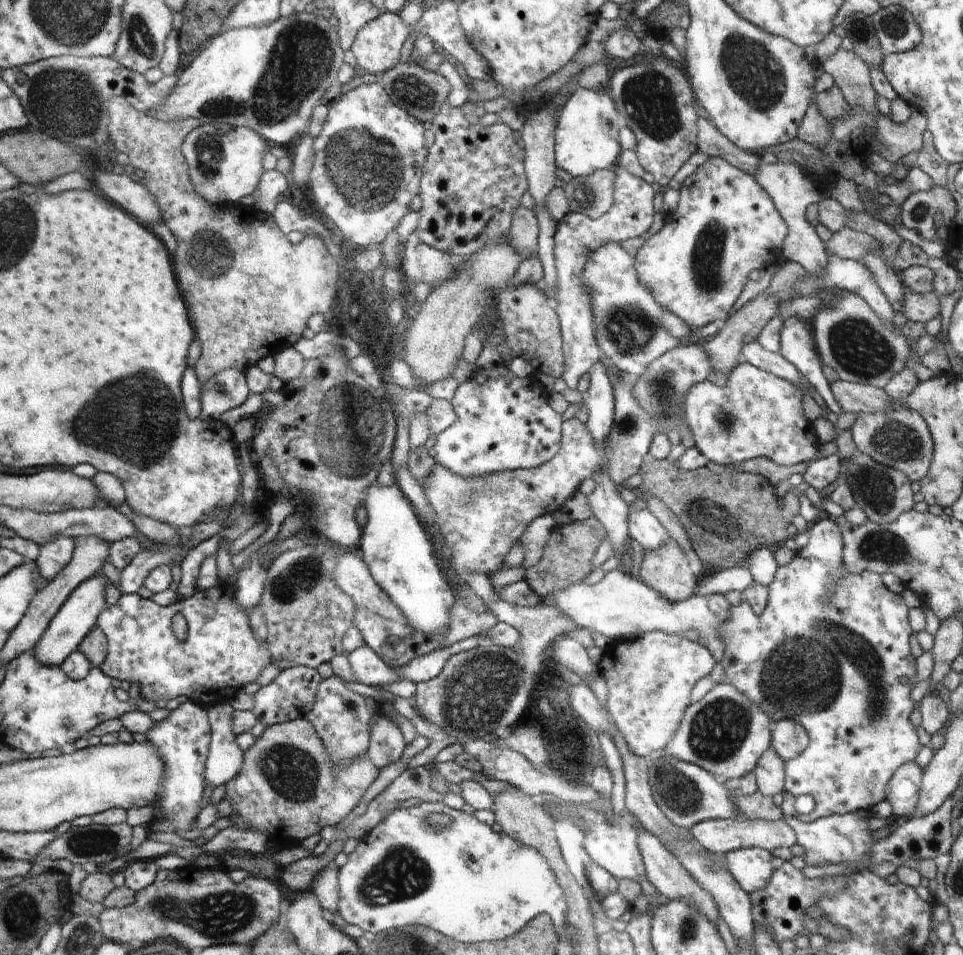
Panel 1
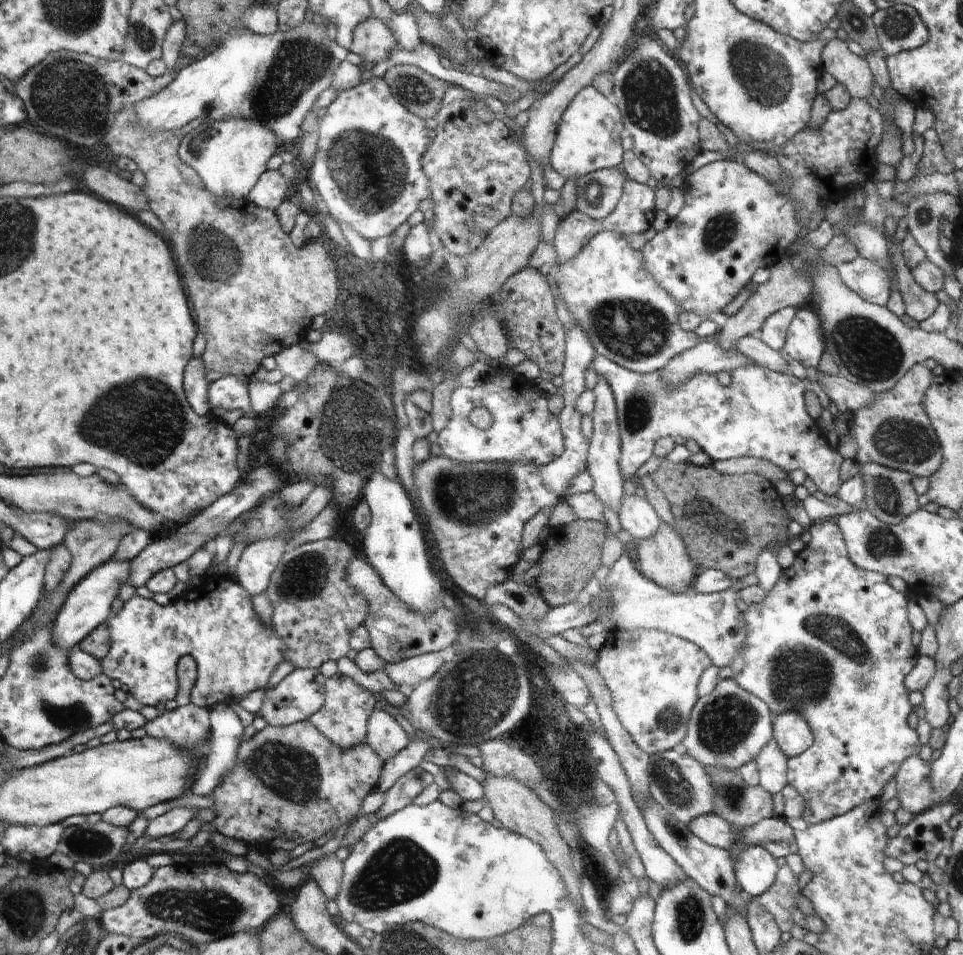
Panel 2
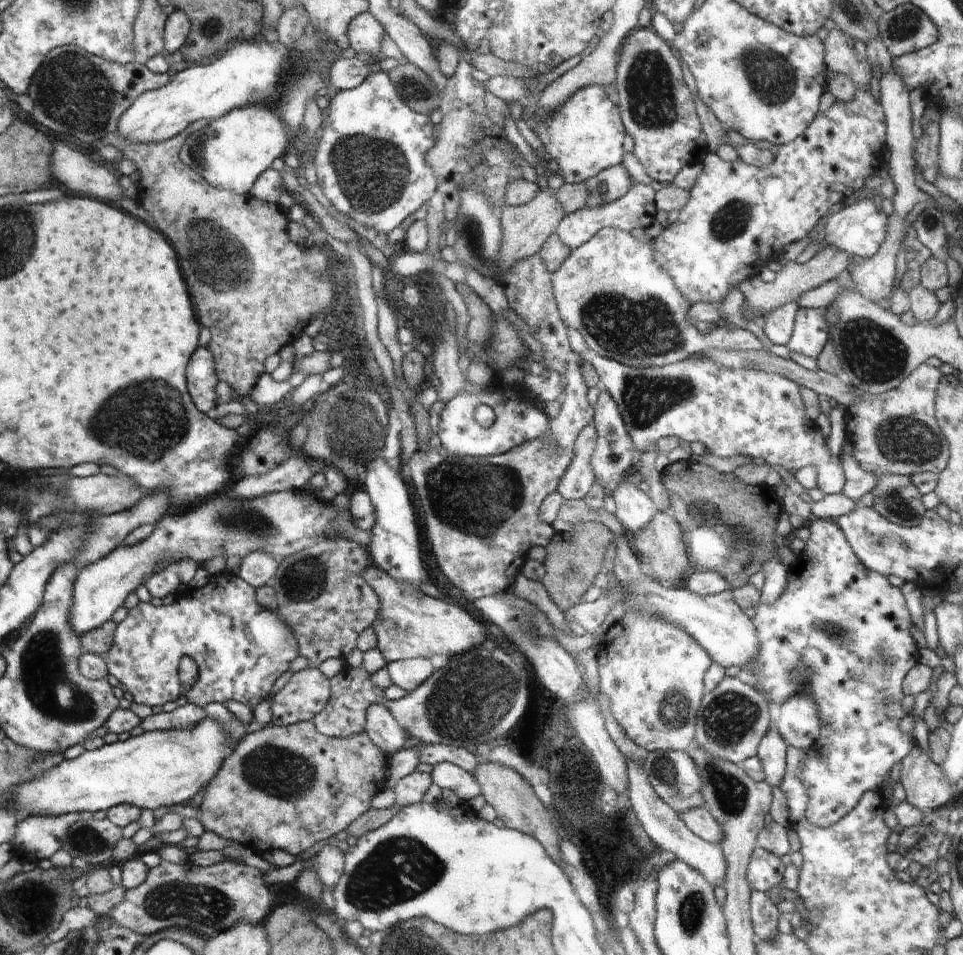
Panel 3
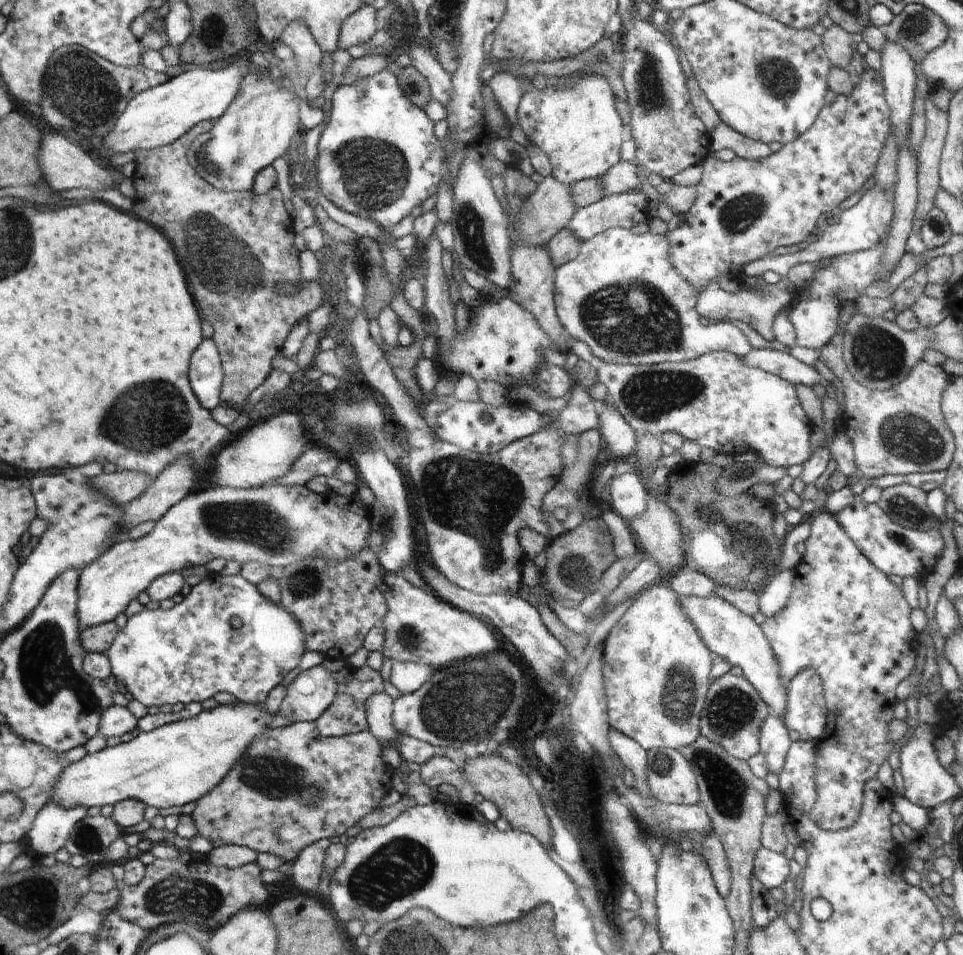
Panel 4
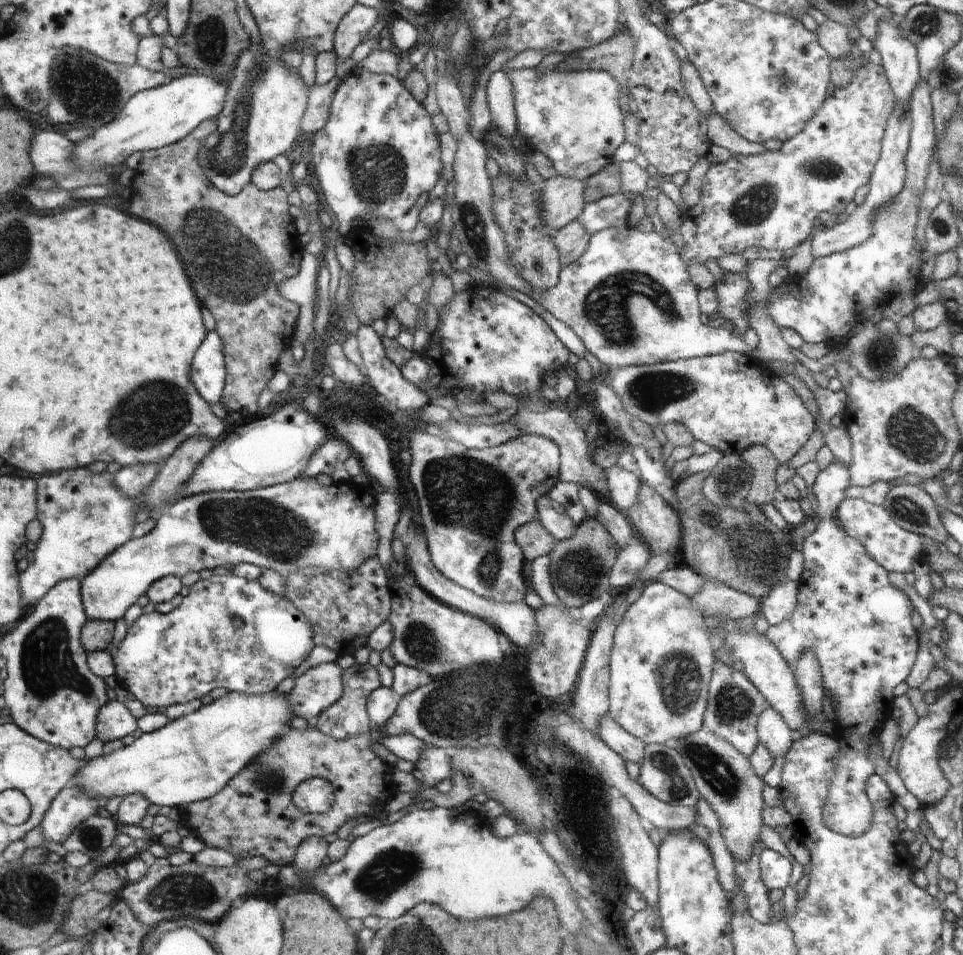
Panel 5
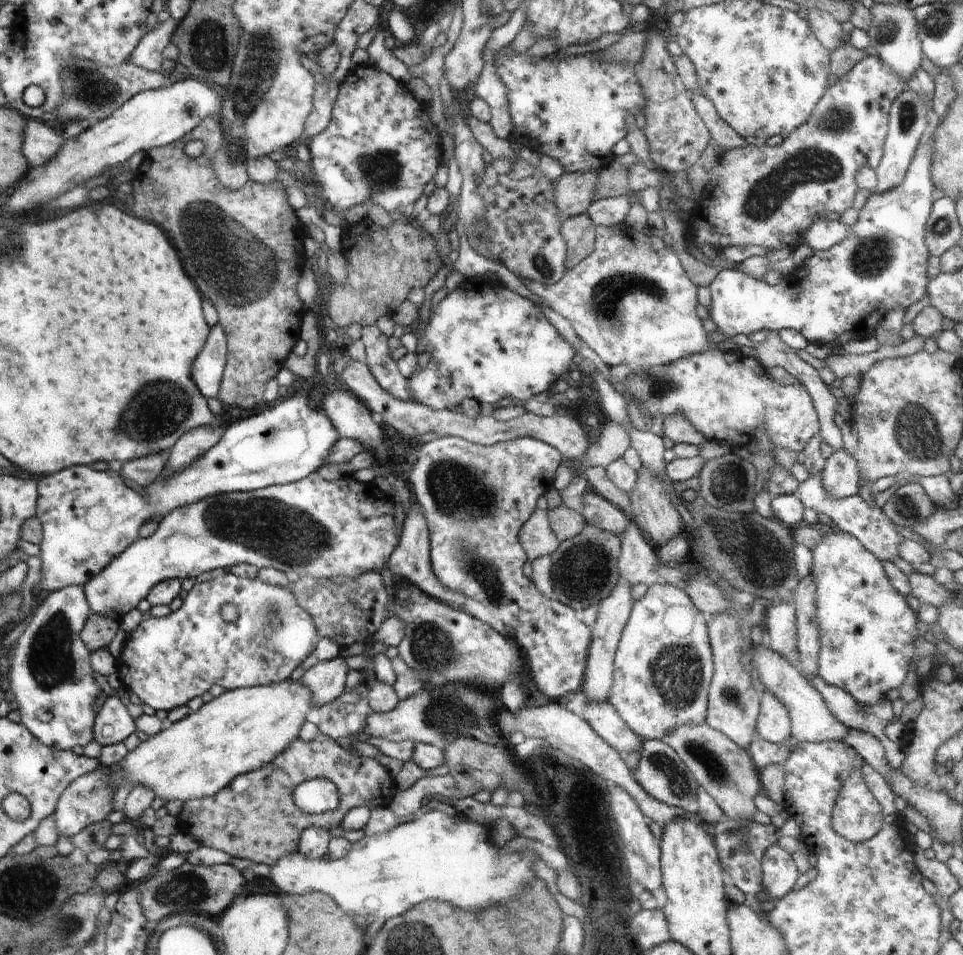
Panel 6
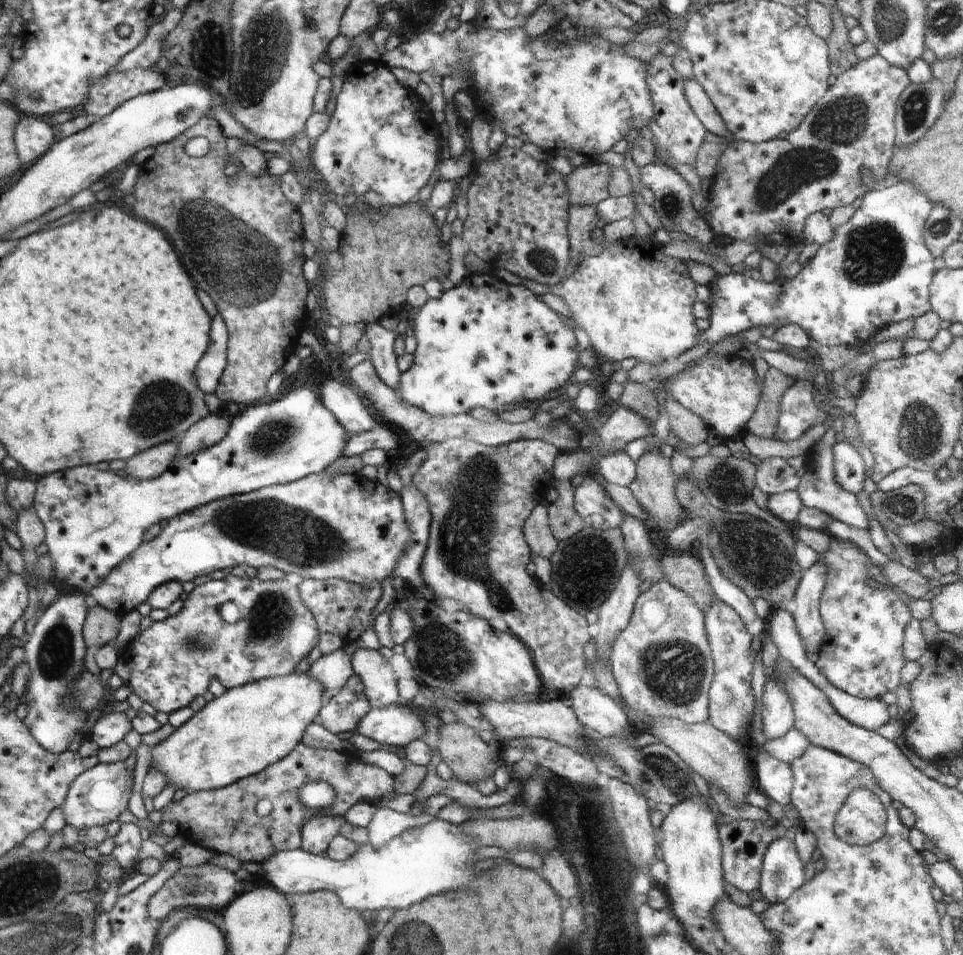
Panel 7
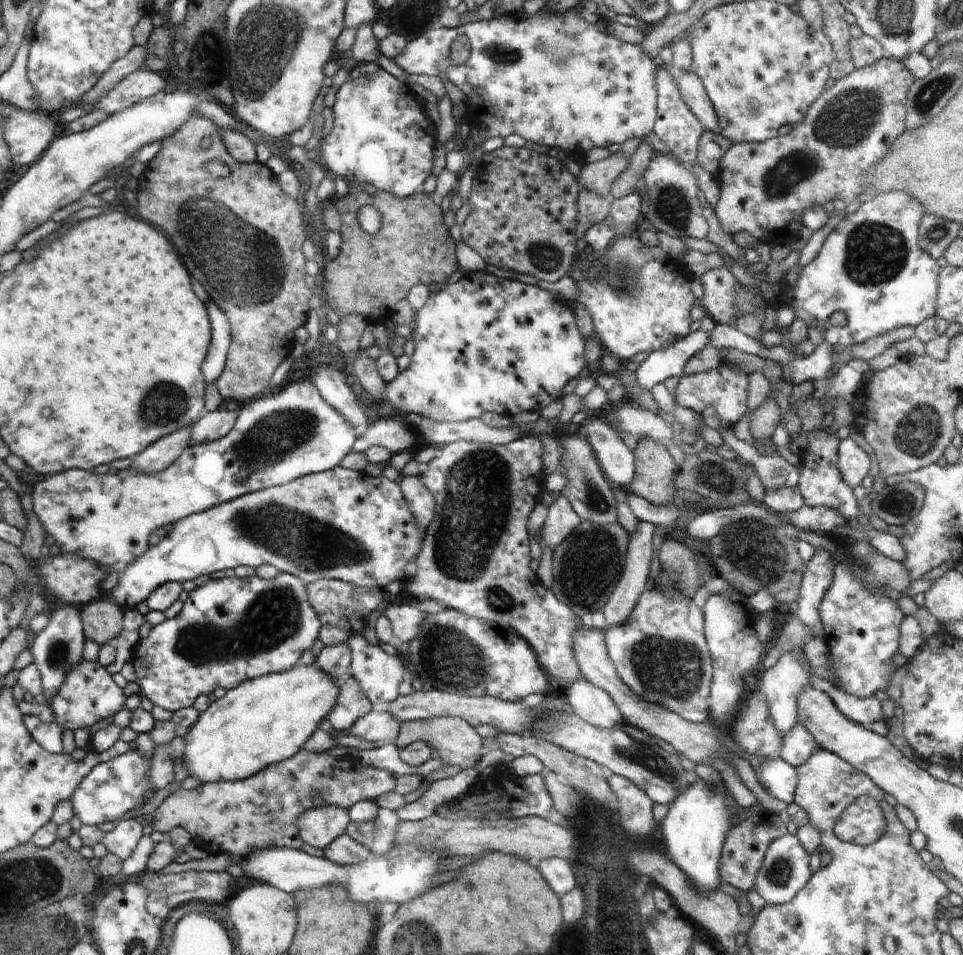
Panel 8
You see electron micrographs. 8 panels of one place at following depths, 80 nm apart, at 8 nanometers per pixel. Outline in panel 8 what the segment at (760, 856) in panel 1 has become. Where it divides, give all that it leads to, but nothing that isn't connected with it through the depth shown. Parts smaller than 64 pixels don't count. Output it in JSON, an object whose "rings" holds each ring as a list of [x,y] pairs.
{"rings":[[[787,833],[768,846],[762,866],[758,870],[754,888],[767,904],[780,905],[790,902],[806,886],[812,875],[810,859],[811,854],[806,852],[806,848],[798,840],[798,836]]]}

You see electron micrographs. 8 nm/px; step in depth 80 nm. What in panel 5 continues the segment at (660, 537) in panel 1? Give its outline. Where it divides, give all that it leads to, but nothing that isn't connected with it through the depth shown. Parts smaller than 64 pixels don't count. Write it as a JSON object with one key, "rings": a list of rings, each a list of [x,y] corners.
{"rings":[[[616,465],[612,466],[606,474],[606,484],[610,492],[608,501],[626,514],[634,504],[638,504],[638,494],[642,488],[638,473],[628,472],[622,466]]]}

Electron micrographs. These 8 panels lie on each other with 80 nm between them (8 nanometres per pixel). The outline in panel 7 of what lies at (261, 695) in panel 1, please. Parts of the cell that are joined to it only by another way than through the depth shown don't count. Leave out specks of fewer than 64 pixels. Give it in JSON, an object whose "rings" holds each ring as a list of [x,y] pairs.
{"rings":[[[344,648],[323,654],[312,663],[308,672],[325,686],[329,694],[334,694],[352,676],[351,656],[344,651]]]}

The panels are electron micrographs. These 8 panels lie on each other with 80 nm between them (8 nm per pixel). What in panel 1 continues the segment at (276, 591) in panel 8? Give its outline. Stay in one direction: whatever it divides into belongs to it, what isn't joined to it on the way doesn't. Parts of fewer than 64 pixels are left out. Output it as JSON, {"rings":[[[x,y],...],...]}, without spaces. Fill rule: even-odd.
{"rings":[[[219,579],[214,586],[207,589],[196,588],[192,596],[177,599],[167,607],[161,607],[138,593],[122,594],[118,604],[104,608],[96,618],[96,627],[101,628],[107,638],[107,653],[99,666],[100,670],[116,681],[138,683],[141,688],[140,696],[152,702],[168,701],[184,694],[190,701],[209,708],[216,704],[218,698],[230,700],[235,695],[232,692],[258,680],[260,672],[273,661],[269,644],[254,634],[250,616],[238,604],[233,590],[233,585]],[[174,614],[186,616],[186,622],[190,624],[190,636],[186,636],[186,640],[178,640],[172,632]]]}

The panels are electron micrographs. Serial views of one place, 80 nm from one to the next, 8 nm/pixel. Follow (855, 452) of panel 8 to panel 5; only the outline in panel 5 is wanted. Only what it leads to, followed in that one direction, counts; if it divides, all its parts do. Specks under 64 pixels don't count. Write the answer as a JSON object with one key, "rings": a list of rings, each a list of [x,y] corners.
{"rings":[[[840,460],[820,472],[811,490],[818,499],[816,514],[816,530],[804,539],[802,552],[804,572],[798,582],[798,604],[788,620],[769,626],[765,636],[776,646],[780,656],[793,665],[798,662],[804,650],[812,650],[823,677],[823,686],[836,698],[836,718],[832,734],[829,735],[838,744],[838,768],[834,770],[834,778],[830,778],[827,787],[826,802],[822,804],[822,818],[830,831],[845,836],[860,836],[872,825],[872,802],[868,799],[867,778],[875,773],[876,764],[868,756],[866,739],[878,740],[878,736],[894,706],[894,688],[905,682],[916,661],[919,646],[919,632],[911,622],[913,606],[906,590],[896,588],[890,582],[888,573],[878,562],[875,562],[866,550],[854,538],[851,538],[836,521],[836,510],[846,488],[850,485],[849,466]]]}

